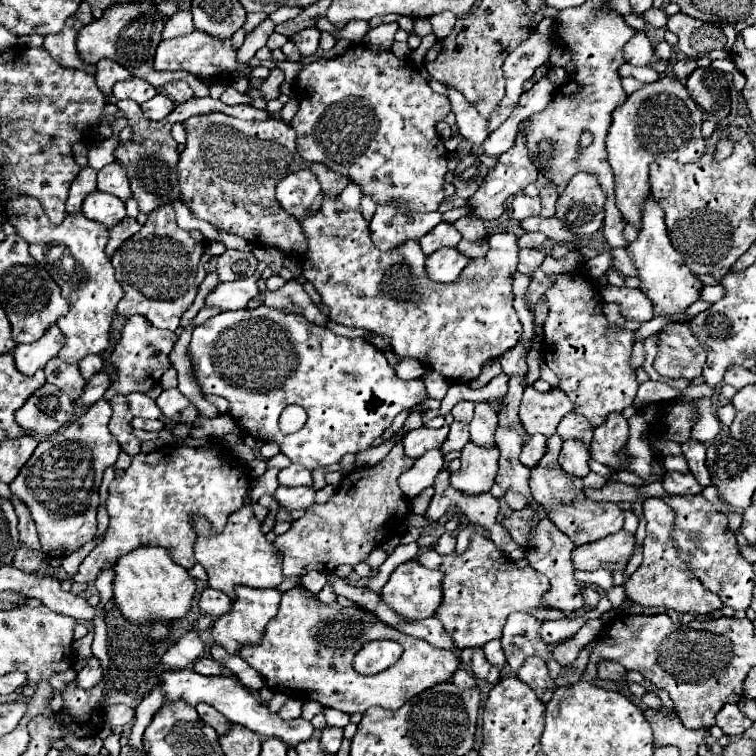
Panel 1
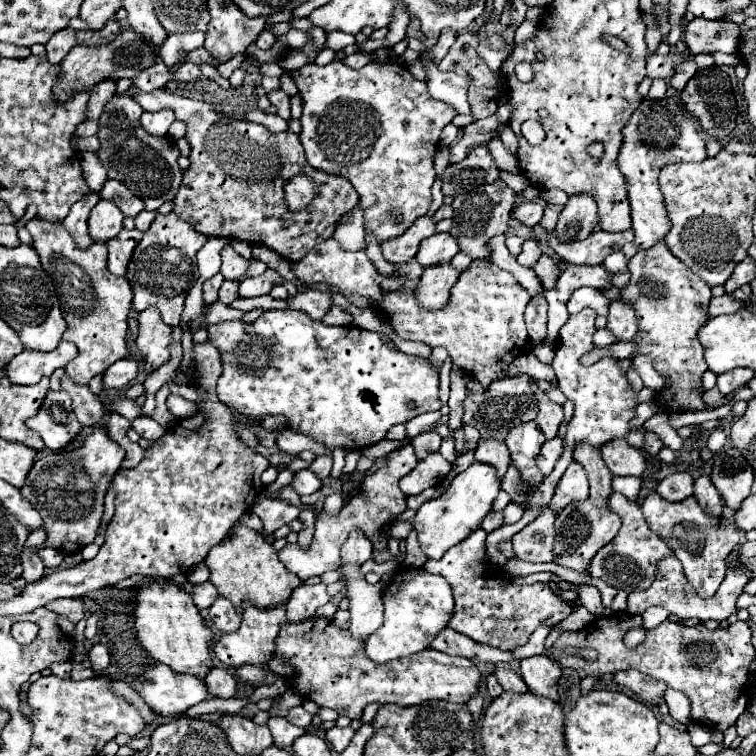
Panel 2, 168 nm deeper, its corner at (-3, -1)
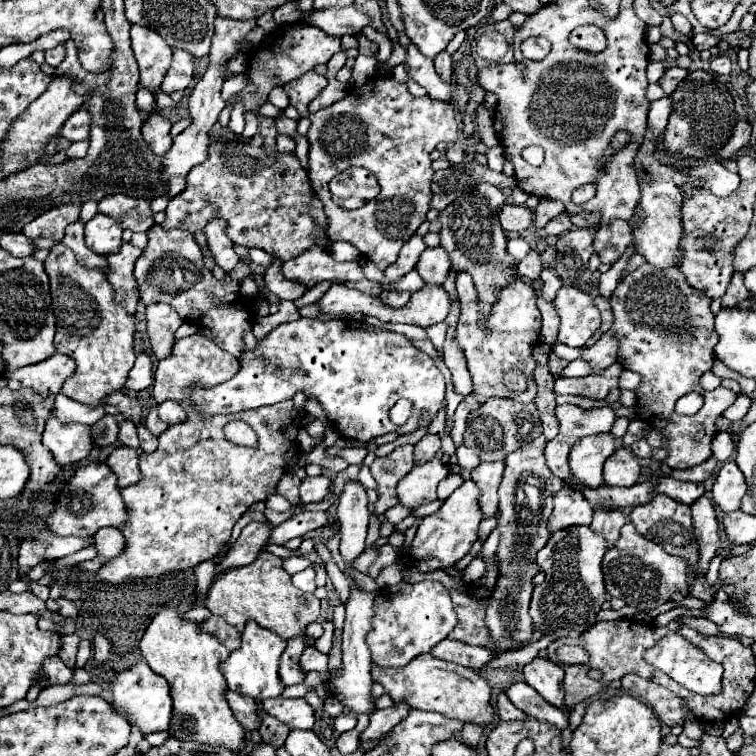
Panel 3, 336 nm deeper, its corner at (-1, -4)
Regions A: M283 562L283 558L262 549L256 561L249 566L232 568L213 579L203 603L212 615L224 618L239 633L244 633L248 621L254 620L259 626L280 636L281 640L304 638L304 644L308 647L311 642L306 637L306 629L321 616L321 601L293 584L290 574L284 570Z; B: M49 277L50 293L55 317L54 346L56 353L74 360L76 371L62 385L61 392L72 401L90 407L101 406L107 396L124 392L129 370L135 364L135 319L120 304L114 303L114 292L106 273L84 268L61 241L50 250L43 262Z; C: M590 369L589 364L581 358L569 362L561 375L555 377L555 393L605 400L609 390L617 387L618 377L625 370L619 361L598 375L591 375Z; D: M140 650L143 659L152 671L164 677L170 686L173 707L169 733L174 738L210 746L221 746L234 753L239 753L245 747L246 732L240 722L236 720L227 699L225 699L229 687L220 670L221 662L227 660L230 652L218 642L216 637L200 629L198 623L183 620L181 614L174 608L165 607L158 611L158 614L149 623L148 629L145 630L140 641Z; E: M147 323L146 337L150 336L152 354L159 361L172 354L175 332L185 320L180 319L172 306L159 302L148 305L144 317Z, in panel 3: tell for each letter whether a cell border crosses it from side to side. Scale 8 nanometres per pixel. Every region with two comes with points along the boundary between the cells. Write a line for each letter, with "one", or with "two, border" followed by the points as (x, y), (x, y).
A: one
B: one
C: two, border (589, 374), (583, 376), (560, 376)
D: one
E: one

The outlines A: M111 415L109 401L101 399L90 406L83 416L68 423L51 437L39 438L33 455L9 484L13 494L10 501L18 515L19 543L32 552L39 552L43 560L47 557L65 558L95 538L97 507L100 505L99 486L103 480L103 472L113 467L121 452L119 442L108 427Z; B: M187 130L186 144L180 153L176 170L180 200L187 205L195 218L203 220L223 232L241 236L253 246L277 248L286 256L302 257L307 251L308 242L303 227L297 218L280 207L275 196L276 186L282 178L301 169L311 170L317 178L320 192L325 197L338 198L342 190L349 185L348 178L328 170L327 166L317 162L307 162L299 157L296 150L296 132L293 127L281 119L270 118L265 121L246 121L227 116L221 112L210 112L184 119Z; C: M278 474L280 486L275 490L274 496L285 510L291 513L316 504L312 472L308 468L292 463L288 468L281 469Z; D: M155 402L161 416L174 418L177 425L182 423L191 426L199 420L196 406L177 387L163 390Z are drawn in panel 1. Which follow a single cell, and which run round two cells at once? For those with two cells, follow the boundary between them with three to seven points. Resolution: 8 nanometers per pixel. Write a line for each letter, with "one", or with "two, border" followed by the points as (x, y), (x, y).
A: two, border (13, 495), (27, 508), (37, 532), (40, 550), (47, 556)
B: one
C: two, border (280, 485), (296, 486), (311, 486)
D: one

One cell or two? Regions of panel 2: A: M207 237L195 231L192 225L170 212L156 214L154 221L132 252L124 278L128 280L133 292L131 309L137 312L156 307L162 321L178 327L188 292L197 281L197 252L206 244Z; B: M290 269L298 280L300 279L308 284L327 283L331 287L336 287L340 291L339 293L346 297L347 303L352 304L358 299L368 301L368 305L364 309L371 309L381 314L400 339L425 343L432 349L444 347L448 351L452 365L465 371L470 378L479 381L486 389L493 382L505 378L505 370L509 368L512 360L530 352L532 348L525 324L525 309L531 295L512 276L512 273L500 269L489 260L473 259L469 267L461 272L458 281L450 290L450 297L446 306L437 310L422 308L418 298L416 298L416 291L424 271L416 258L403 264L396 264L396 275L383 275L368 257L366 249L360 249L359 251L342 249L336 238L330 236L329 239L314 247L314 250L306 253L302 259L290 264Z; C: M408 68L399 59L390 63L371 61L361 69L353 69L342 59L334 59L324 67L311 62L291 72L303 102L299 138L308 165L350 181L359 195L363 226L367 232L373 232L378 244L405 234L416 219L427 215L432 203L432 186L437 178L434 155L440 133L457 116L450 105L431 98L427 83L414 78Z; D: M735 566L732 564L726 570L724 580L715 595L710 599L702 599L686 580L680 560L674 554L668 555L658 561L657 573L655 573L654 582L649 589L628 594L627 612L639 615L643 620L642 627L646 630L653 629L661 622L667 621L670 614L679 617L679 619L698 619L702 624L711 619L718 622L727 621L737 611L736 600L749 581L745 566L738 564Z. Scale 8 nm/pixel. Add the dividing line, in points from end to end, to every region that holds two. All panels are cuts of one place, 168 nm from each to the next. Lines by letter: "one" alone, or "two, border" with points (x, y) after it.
A: one
B: one
C: one
D: two, border (671, 613), (663, 606), (653, 605), (646, 608), (639, 615)

